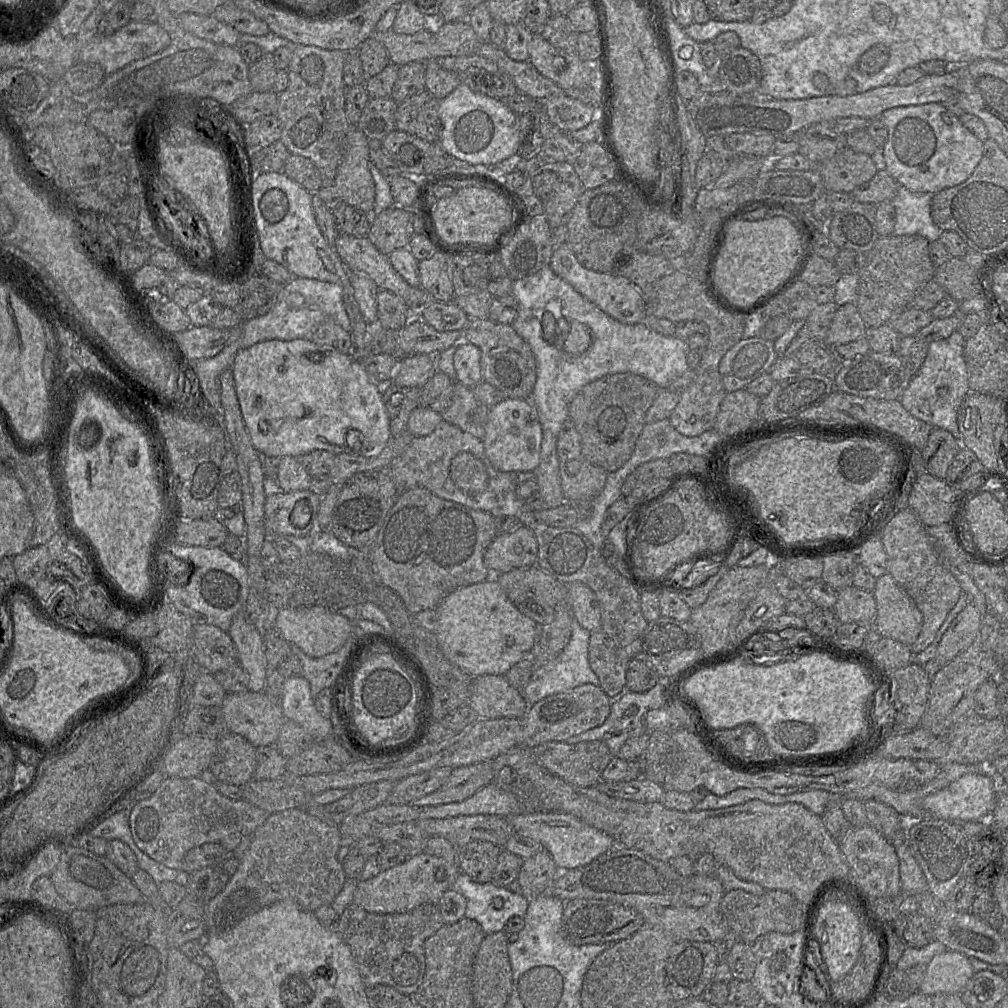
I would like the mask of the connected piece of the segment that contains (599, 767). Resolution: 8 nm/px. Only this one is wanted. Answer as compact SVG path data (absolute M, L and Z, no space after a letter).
M599 740L584 741L577 744L566 742L547 742L533 749L536 761L550 773L560 777L565 782L579 787L595 786L613 756L608 746Z

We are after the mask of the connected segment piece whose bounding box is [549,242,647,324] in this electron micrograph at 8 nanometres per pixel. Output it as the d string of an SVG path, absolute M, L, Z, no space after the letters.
M567 242L555 247L549 266L560 278L603 312L623 324L644 322L647 317L645 297L633 283L614 273L596 272L584 267Z

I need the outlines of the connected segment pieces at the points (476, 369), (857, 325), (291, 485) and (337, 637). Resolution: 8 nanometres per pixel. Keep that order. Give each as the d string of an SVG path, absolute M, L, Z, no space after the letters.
M463 340L457 346L454 353L454 367L457 372L457 382L468 388L473 388L483 381L481 370L481 350L474 344Z
M855 303L838 306L824 344L842 345L865 337L866 326Z
M286 456L277 461L278 490L283 492L309 490L311 478L298 457Z
M320 605L281 609L274 619L274 628L285 641L295 644L311 658L320 658L334 652L353 632L353 624L346 617Z

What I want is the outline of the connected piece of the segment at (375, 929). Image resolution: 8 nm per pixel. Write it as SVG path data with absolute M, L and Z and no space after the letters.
M352 902L340 916L338 933L350 948L366 987L383 984L391 986L403 995L412 996L422 984L425 975L424 942L443 925L444 921L438 904L421 904L404 913L377 914L367 912Z

